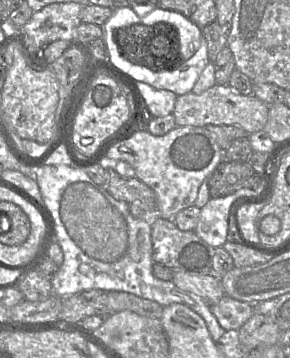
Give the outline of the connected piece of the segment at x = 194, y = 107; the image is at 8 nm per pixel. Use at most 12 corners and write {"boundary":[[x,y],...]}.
{"boundary":[[228,84],[177,95],[176,126],[262,131],[269,105]]}

